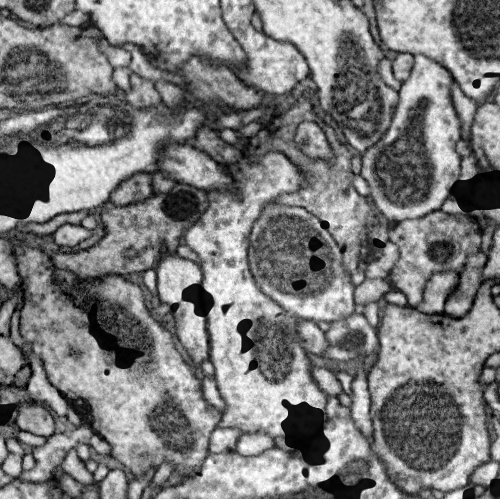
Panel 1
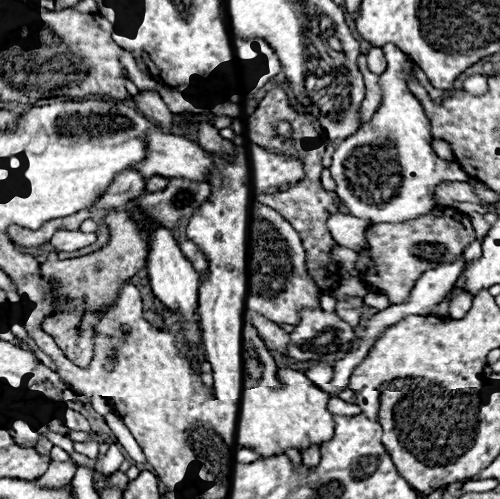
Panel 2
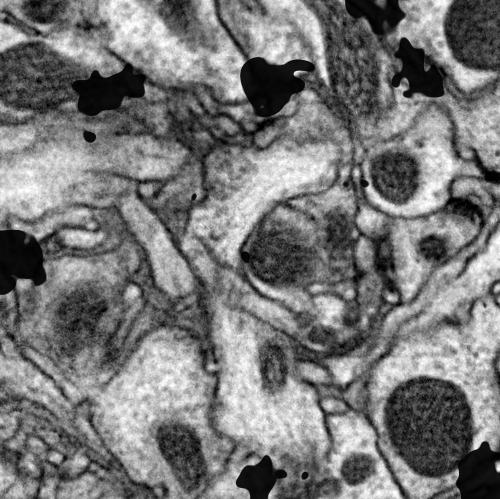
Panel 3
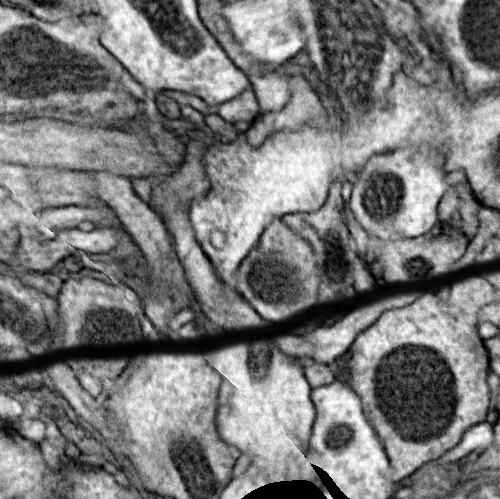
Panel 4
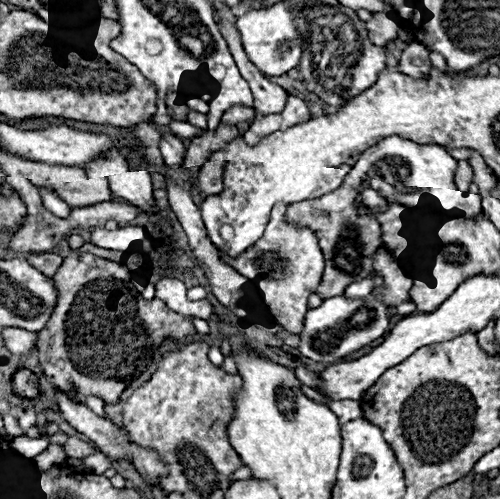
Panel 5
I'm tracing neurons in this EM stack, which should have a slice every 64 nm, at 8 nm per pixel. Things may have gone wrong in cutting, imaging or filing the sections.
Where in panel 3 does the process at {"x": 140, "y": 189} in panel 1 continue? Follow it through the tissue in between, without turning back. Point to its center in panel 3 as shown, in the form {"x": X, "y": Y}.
{"x": 100, "y": 194}

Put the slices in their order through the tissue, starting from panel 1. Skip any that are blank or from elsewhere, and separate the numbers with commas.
1, 2, 3, 4, 5

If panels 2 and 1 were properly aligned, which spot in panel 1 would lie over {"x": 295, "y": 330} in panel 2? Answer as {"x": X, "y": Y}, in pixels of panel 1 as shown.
{"x": 325, "y": 326}

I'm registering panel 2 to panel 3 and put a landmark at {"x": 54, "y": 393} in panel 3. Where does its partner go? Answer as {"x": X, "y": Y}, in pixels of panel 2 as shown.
{"x": 59, "y": 387}

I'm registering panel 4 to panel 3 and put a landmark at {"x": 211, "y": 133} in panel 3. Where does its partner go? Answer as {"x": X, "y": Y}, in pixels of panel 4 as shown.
{"x": 205, "y": 132}

